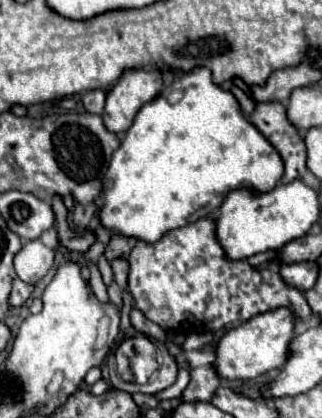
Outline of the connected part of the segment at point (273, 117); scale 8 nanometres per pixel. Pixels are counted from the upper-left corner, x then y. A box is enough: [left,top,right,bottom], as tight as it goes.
[248,103,306,183]

